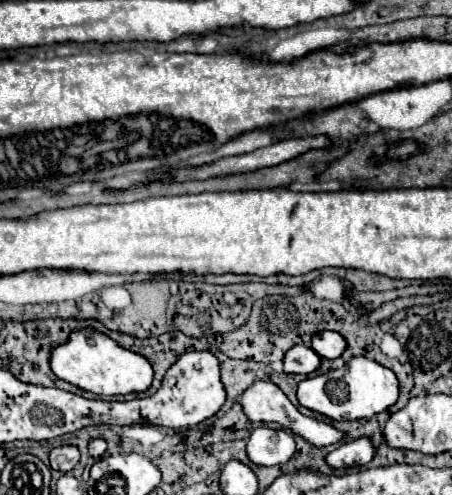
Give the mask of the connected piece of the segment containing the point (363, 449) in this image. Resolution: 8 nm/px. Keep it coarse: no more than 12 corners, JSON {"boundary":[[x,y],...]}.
{"boundary":[[370,438],[340,444],[326,456],[332,468],[364,466],[376,456]]}

